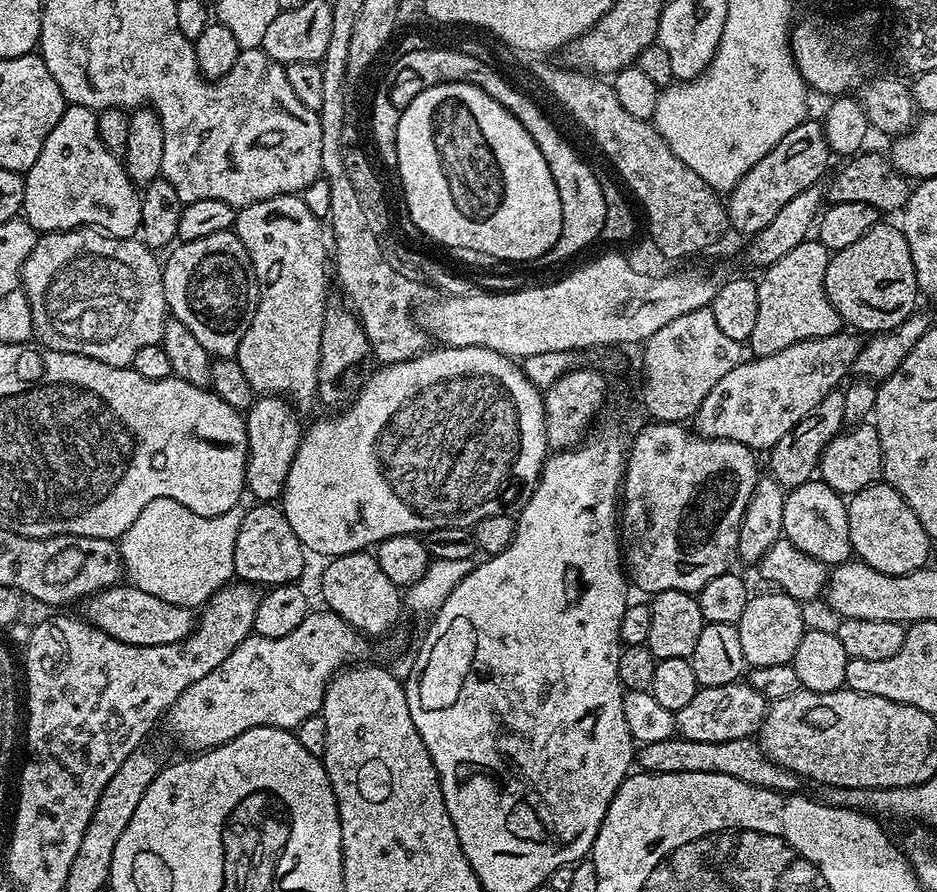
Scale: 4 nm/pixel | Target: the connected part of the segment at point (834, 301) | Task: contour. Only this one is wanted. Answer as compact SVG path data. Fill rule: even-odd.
M877 222L870 230L866 230L866 234L862 234L862 238L858 238L858 242L853 242L851 246L831 253L824 264L824 289L830 306L834 306L841 321L849 329L857 328L857 330L852 330L857 333L868 332L867 334L893 332L898 325L906 322L908 316L917 311L918 289L914 262L910 258L910 246L906 242L903 232L899 227L892 225L891 228L884 222Z

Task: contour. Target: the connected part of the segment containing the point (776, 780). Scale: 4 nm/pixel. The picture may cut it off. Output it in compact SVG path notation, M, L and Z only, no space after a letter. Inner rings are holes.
M683 738L650 742L639 749L638 764L643 771L658 774L730 774L730 778L738 778L759 788L768 788L772 792L796 794L801 791L802 785L801 777L775 764L752 738L730 742L694 742Z

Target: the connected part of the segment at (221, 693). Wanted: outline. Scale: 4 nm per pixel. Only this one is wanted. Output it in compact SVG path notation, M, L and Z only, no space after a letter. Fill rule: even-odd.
M327 610L309 611L305 620L298 622L290 634L282 638L266 638L255 634L248 636L210 674L198 678L192 686L186 686L182 694L167 708L166 720L172 736L187 751L199 754L209 748L217 748L251 728L286 728L294 730L298 725L317 715L324 706L324 694L333 676L345 666L363 661L368 652L369 641L350 622L346 622L337 612Z

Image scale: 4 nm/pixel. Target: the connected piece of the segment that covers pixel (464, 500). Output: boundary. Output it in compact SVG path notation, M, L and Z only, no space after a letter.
M436 346L425 350L412 360L397 364L384 364L380 369L359 385L354 399L343 410L328 414L325 420L316 420L303 429L300 445L294 454L290 470L286 474L282 507L294 534L309 553L317 552L323 558L345 556L351 552L371 549L381 540L391 536L411 536L423 534L439 528L471 529L482 518L502 516L513 509L523 508L525 502L534 494L540 481L540 473L550 455L550 437L544 421L544 397L541 389L528 381L523 367L513 357L503 356L494 350L478 346L449 348Z

